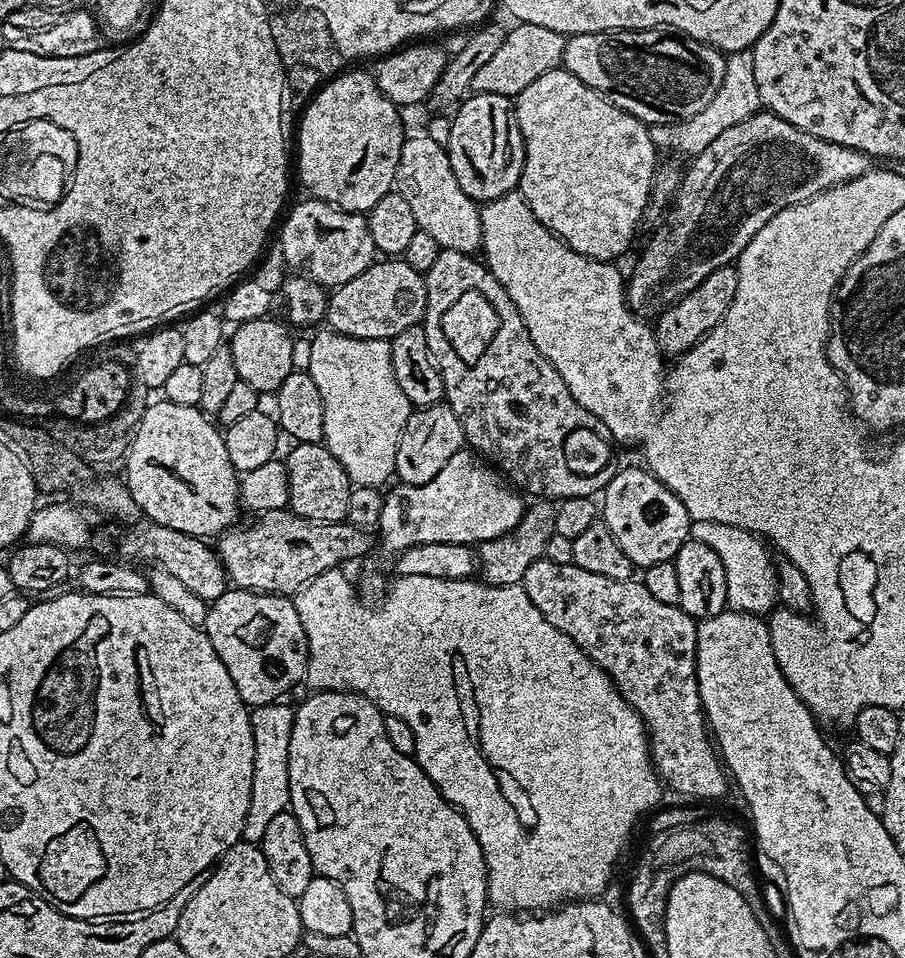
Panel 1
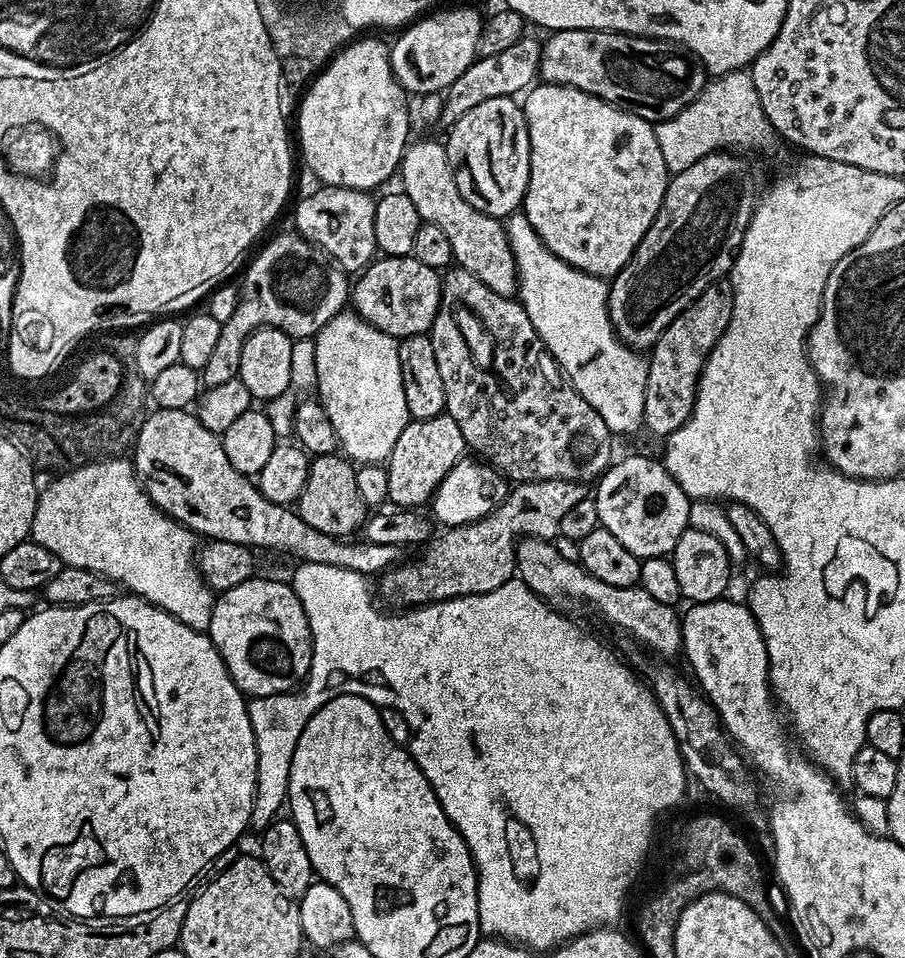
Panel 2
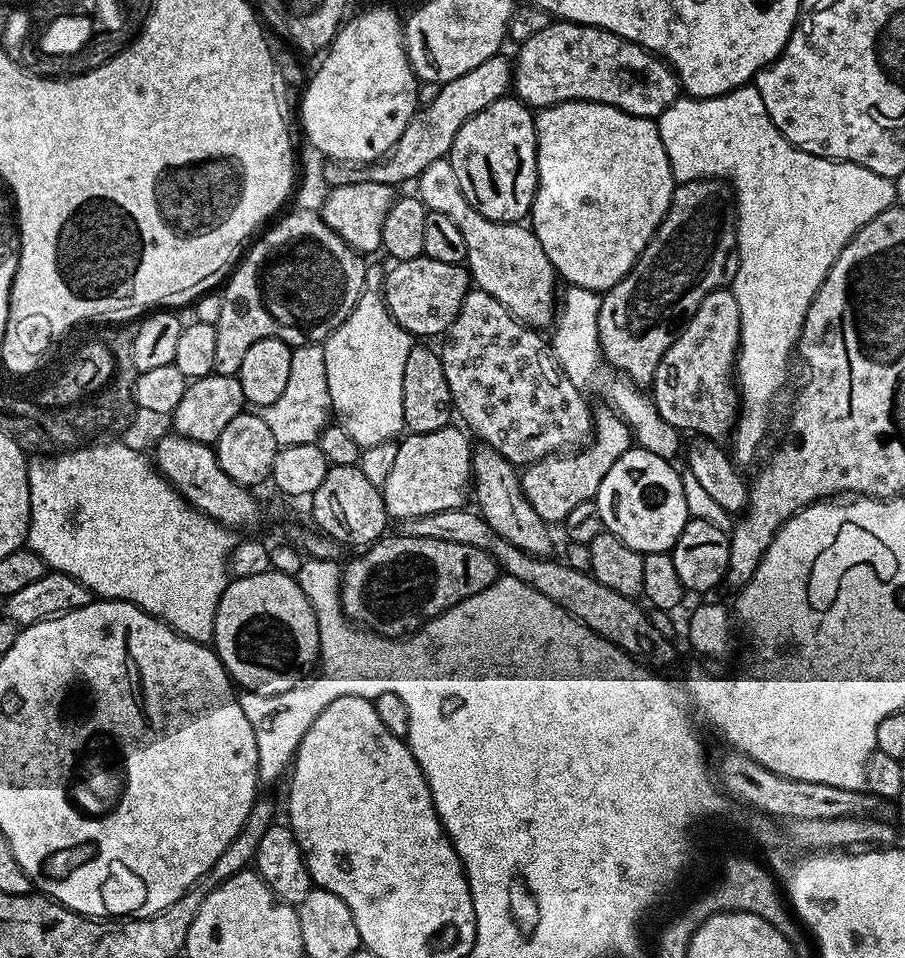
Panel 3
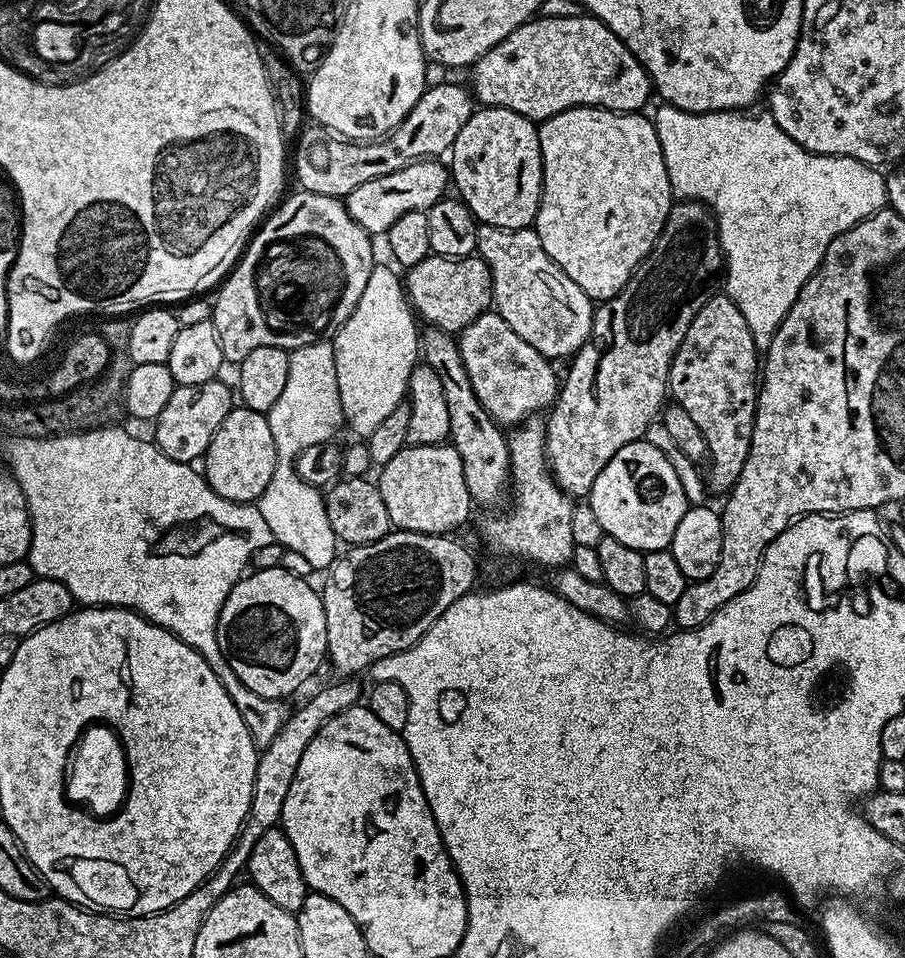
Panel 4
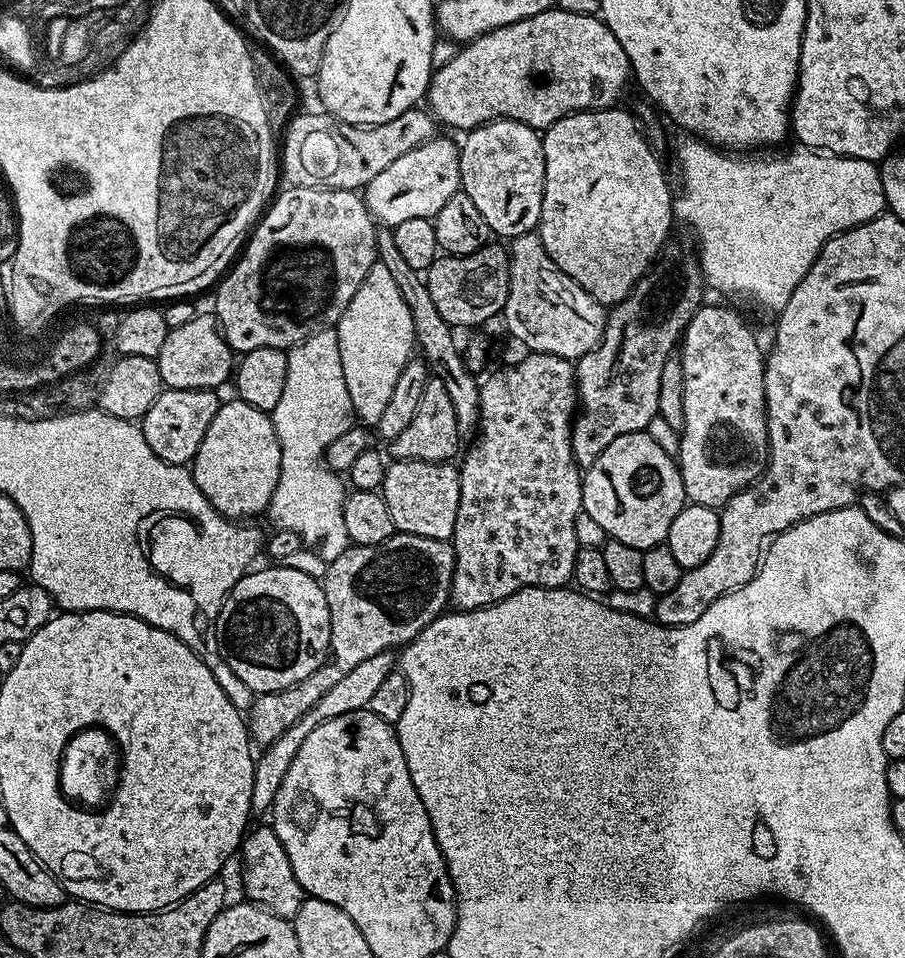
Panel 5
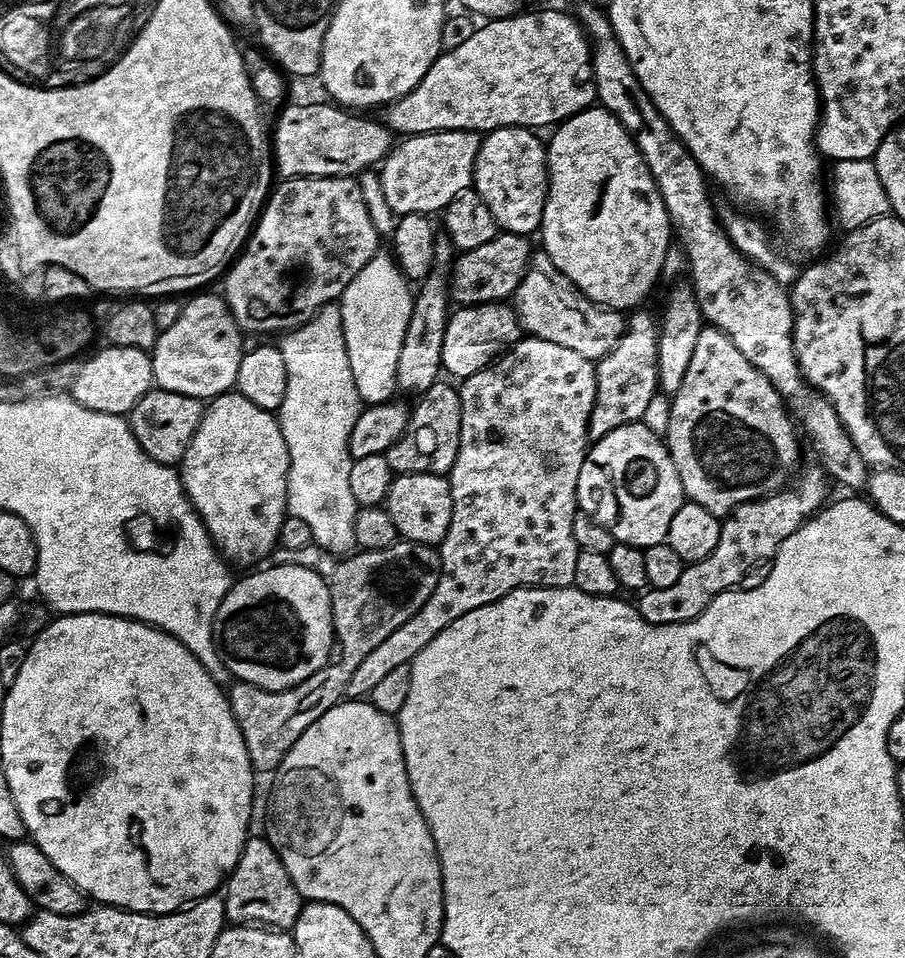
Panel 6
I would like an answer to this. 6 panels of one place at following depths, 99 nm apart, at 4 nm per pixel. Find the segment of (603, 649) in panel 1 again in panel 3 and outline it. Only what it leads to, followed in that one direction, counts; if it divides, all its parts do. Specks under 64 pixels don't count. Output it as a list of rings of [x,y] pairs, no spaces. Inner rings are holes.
[[[480,446],[472,454],[472,478],[470,492],[476,496],[475,511],[485,520],[492,529],[510,546],[516,546],[518,550],[526,550],[531,556],[551,557],[552,532],[549,525],[540,517],[538,512],[530,506],[524,491],[520,485],[520,472],[517,465],[511,464],[498,450],[487,446]]]

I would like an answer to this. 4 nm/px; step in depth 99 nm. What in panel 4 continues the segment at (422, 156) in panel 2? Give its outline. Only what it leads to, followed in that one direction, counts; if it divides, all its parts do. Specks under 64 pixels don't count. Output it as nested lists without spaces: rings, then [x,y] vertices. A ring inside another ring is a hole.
[[[480,224],[476,252],[490,266],[494,311],[510,326],[510,330],[514,330],[518,338],[526,338],[526,342],[530,342],[530,346],[534,346],[534,350],[543,356],[575,356],[592,334],[594,301],[548,257],[535,227],[495,228],[489,224]]]

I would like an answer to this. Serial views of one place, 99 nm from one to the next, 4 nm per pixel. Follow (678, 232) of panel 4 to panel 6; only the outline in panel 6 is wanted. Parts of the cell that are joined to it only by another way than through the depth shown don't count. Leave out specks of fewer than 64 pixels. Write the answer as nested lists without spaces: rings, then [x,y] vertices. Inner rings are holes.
[[[636,310],[627,317],[624,334],[596,365],[596,401],[588,419],[588,438],[595,442],[618,426],[643,421],[650,398],[658,395],[656,363],[660,330],[657,317]]]

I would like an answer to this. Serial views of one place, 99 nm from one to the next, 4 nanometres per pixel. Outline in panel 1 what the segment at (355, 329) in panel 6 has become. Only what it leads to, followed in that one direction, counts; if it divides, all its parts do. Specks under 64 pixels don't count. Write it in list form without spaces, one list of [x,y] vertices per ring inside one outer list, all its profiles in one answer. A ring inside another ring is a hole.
[[[323,330],[317,336],[311,337],[312,345],[310,346],[310,366],[308,373],[314,378],[314,382],[318,385],[318,390],[322,394],[322,402],[324,403],[324,438],[323,443],[334,454],[334,458],[338,458],[338,462],[342,462],[342,466],[346,470],[349,480],[356,486],[384,486],[388,479],[393,479],[396,470],[396,451],[398,450],[398,442],[401,434],[404,433],[404,427],[410,415],[410,405],[406,394],[402,394],[402,390],[398,386],[398,382],[394,378],[394,370],[392,369],[392,345],[387,340],[363,340],[362,338],[354,338],[353,336],[343,336],[331,330]]]

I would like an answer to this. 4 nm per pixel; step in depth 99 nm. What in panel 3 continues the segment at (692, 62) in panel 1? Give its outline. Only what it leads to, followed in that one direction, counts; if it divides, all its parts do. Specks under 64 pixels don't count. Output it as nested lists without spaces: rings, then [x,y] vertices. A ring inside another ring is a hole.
[[[554,22],[546,26],[546,30],[534,34],[534,38],[523,40],[519,48],[520,53],[514,56],[512,88],[515,95],[533,110],[549,108],[571,100],[592,100],[595,104],[614,106],[631,116],[659,118],[682,96],[680,80],[665,61],[646,51],[642,46],[624,40],[621,36],[615,36],[604,28],[571,22]]]

